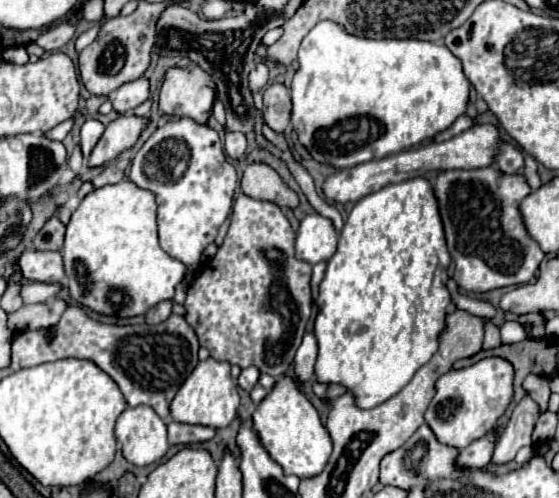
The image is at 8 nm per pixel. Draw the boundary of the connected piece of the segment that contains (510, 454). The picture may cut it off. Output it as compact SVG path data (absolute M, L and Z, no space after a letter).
M521 400L517 404L517 408L513 410L513 416L503 432L503 436L499 438L497 446L495 446L495 452L493 452L493 458L491 462L495 466L501 466L501 464L507 464L515 458L517 450L523 448L523 446L531 446L531 432L533 432L533 426L539 418L539 410L535 404L533 406L533 412L529 408L529 400Z

